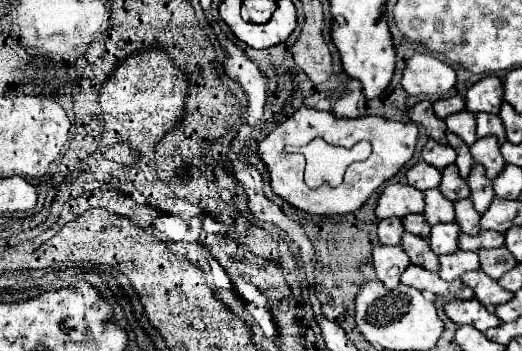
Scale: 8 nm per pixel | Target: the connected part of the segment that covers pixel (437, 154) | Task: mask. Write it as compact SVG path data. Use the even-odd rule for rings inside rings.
M429 139L427 145L423 147L423 161L437 169L445 169L447 165L455 163L455 159L457 159L457 155L455 155L453 147L441 145L435 139Z

